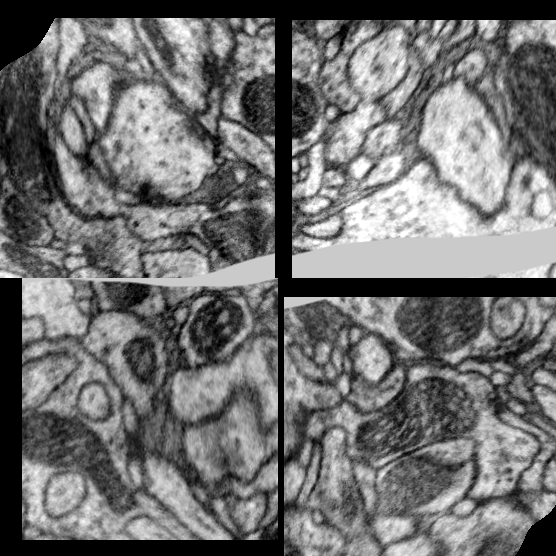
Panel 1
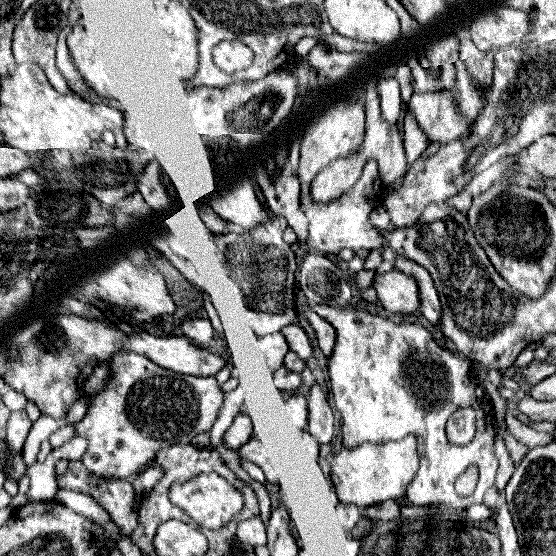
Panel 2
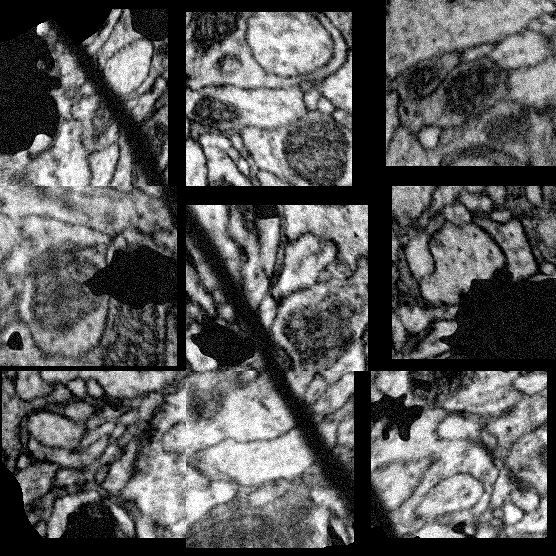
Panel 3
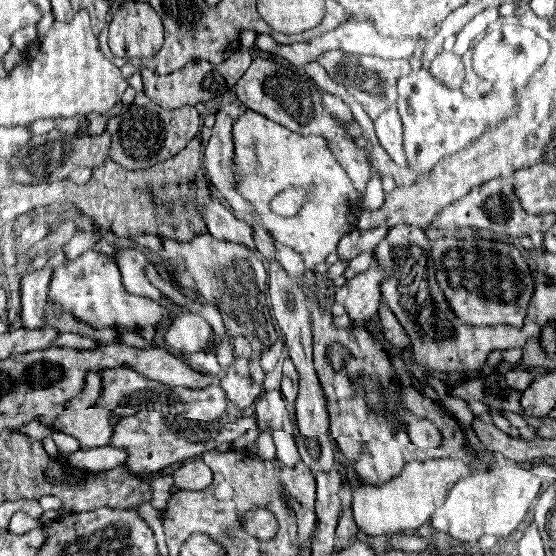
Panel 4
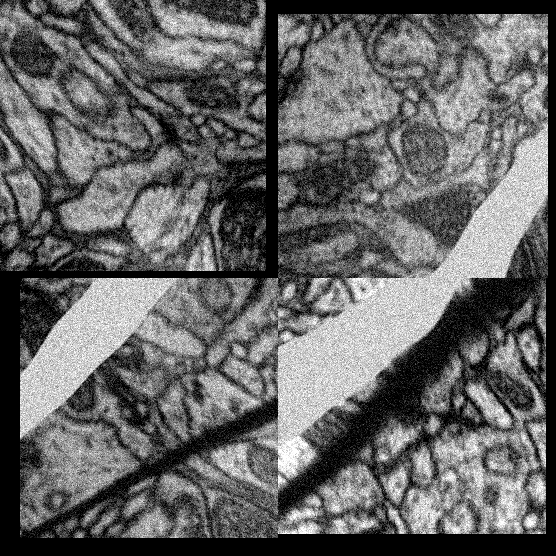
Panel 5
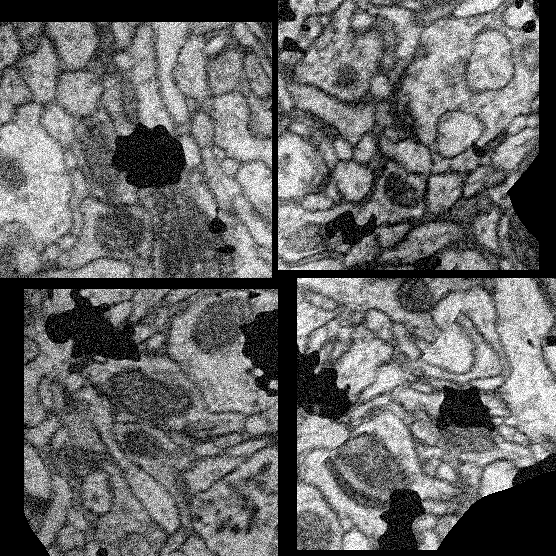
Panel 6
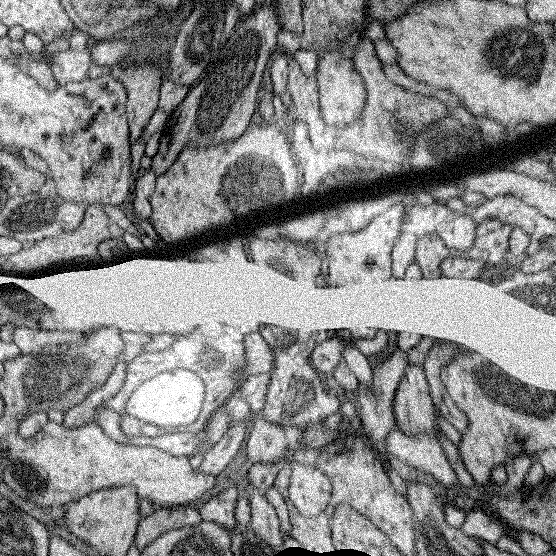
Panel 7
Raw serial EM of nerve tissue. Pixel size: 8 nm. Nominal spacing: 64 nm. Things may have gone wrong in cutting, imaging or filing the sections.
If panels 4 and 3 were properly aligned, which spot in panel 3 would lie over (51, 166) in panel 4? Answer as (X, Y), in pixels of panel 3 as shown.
(457, 106)

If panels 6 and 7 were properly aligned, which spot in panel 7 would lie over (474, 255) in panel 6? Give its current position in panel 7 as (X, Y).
(215, 491)

